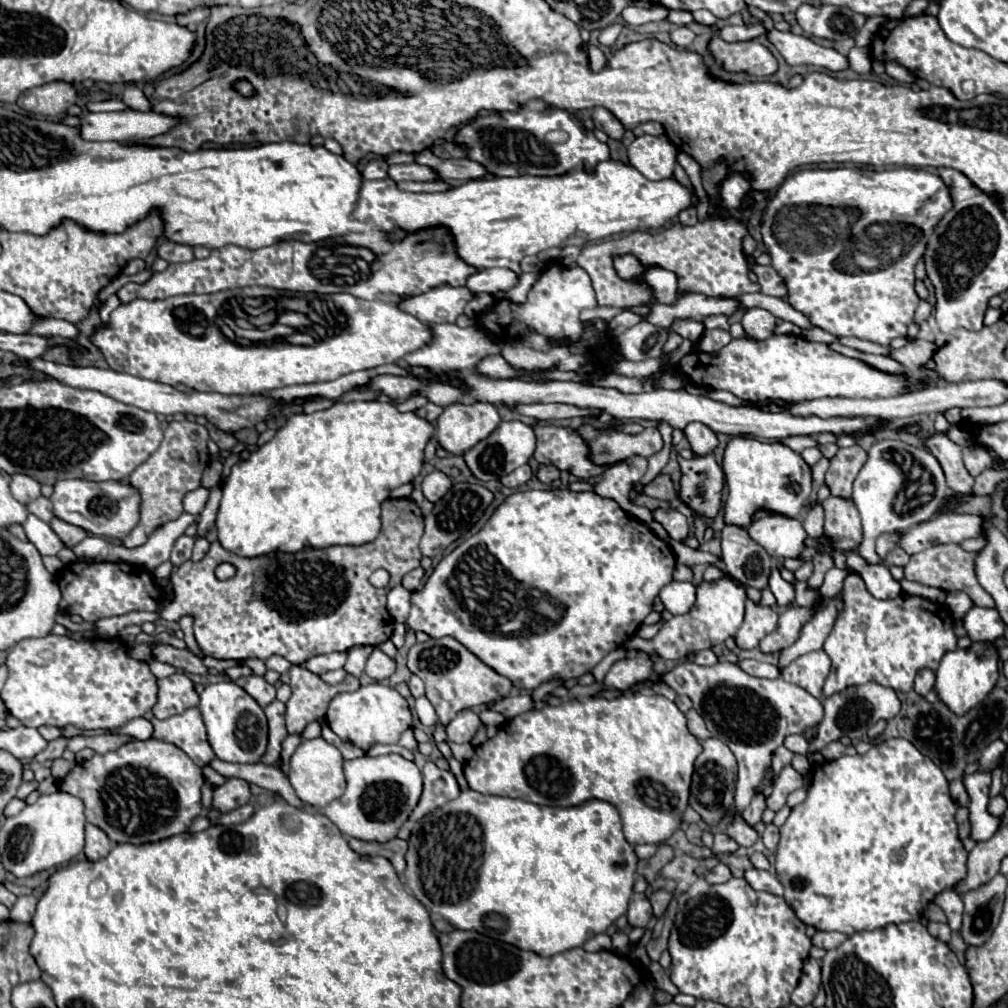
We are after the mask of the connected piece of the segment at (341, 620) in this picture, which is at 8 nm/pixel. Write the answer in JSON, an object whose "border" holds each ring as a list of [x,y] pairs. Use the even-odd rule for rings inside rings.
{"border":[[[386,499],[382,503],[382,531],[376,541],[362,547],[336,545],[328,549],[302,549],[298,553],[270,553],[256,559],[244,559],[228,553],[218,541],[212,543],[210,551],[202,561],[186,561],[172,573],[174,601],[160,611],[166,621],[178,621],[182,615],[194,617],[194,637],[204,655],[216,659],[268,659],[270,655],[280,655],[294,665],[300,665],[316,655],[332,651],[348,651],[356,645],[380,645],[390,639],[394,621],[386,611],[386,595],[396,587],[406,573],[420,567],[422,553],[418,549],[420,537],[424,533],[424,519],[420,507],[412,499]],[[220,563],[230,563],[236,567],[232,579],[220,581],[214,569]],[[384,567],[390,573],[390,583],[384,589],[370,585],[368,577]]]}

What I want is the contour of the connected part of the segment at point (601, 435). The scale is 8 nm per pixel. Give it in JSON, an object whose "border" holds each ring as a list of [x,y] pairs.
{"border":[[[580,425],[576,427],[576,433],[580,433],[580,437],[586,441],[592,463],[604,467],[620,463],[632,455],[650,457],[664,447],[658,427],[646,427],[638,435],[628,435],[614,427],[596,429],[592,425]]]}

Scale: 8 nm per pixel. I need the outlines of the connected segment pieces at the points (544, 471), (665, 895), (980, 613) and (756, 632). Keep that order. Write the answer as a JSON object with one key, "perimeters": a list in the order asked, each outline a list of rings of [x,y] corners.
{"perimeters":[[[[540,465],[540,467],[538,467],[536,477],[538,477],[542,483],[550,485],[554,479],[558,479],[558,477],[560,477],[560,471],[558,471],[554,465]]],[[[658,889],[658,891],[654,891],[654,893],[650,895],[650,903],[652,903],[652,907],[654,907],[654,915],[656,915],[656,917],[660,917],[660,915],[666,911],[670,899],[672,899],[672,895],[670,895],[666,889]]],[[[974,605],[964,615],[964,629],[972,641],[992,643],[1004,635],[1004,621],[996,609]]],[[[750,599],[746,601],[746,619],[742,627],[736,633],[736,643],[740,649],[752,649],[764,639],[768,633],[776,629],[778,615],[770,607],[760,607],[752,603]]]]}

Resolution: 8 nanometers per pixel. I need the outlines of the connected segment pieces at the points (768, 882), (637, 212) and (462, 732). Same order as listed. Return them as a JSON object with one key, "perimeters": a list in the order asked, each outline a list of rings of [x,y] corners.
{"perimeters":[[[[748,869],[744,879],[756,889],[756,891],[768,891],[772,895],[782,895],[784,887],[782,883],[768,871],[760,871],[760,869]]],[[[614,159],[598,163],[592,173],[584,169],[572,169],[570,173],[564,173],[560,177],[532,177],[532,175],[486,177],[486,179],[468,181],[444,193],[406,193],[400,191],[396,183],[388,177],[388,179],[362,183],[358,207],[352,213],[352,219],[366,221],[366,227],[364,231],[350,231],[350,233],[357,232],[358,237],[370,230],[386,231],[392,241],[402,241],[408,231],[446,225],[450,227],[456,239],[458,255],[466,263],[478,269],[508,267],[520,273],[520,261],[526,255],[538,255],[548,247],[560,247],[560,249],[566,245],[582,247],[586,243],[596,243],[624,231],[630,233],[636,229],[660,229],[674,217],[678,217],[682,209],[698,207],[698,203],[700,201],[696,193],[684,187],[682,183],[678,183],[674,177],[662,181],[650,181],[632,165]]],[[[464,709],[456,715],[456,719],[446,727],[448,739],[454,743],[468,743],[476,735],[480,727],[480,717],[472,709]]]]}

